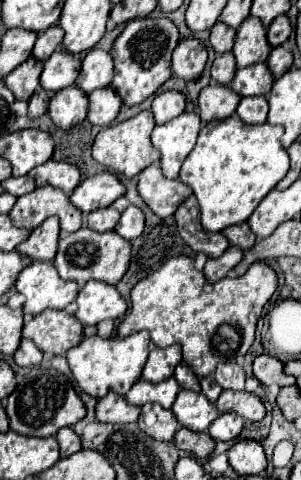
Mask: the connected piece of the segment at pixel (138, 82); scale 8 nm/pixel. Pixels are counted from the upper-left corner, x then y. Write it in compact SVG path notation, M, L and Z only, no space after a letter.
M146 16L136 18L126 24L122 34L112 44L112 58L114 58L114 80L112 88L120 94L122 102L128 106L144 102L148 96L152 96L170 76L170 56L178 42L182 40L176 24L168 16Z

